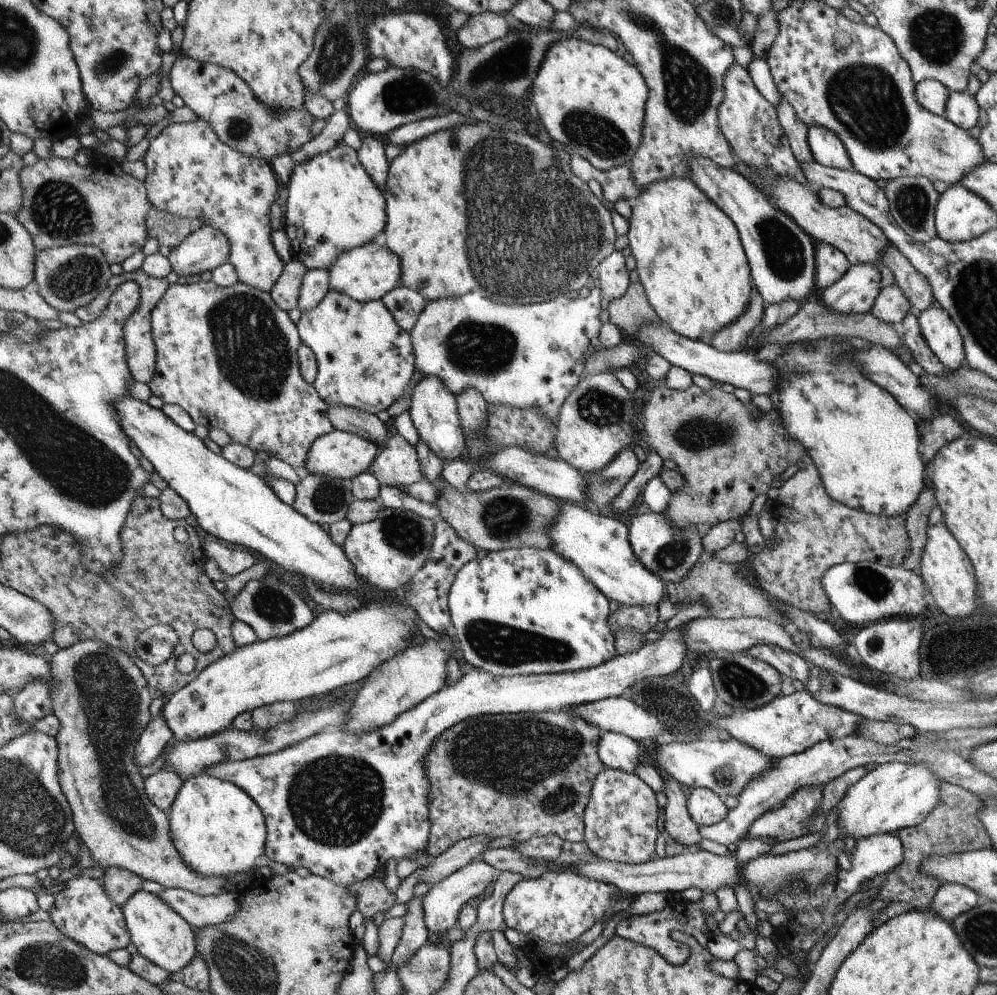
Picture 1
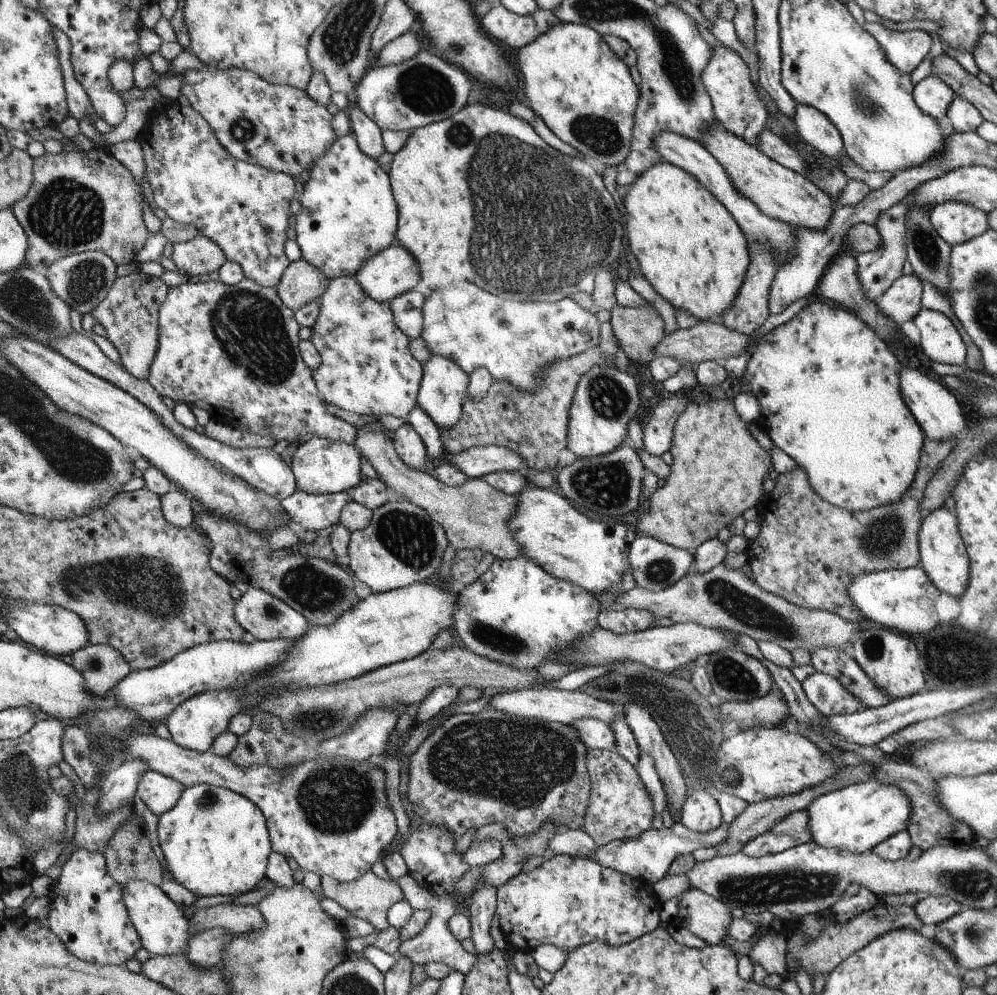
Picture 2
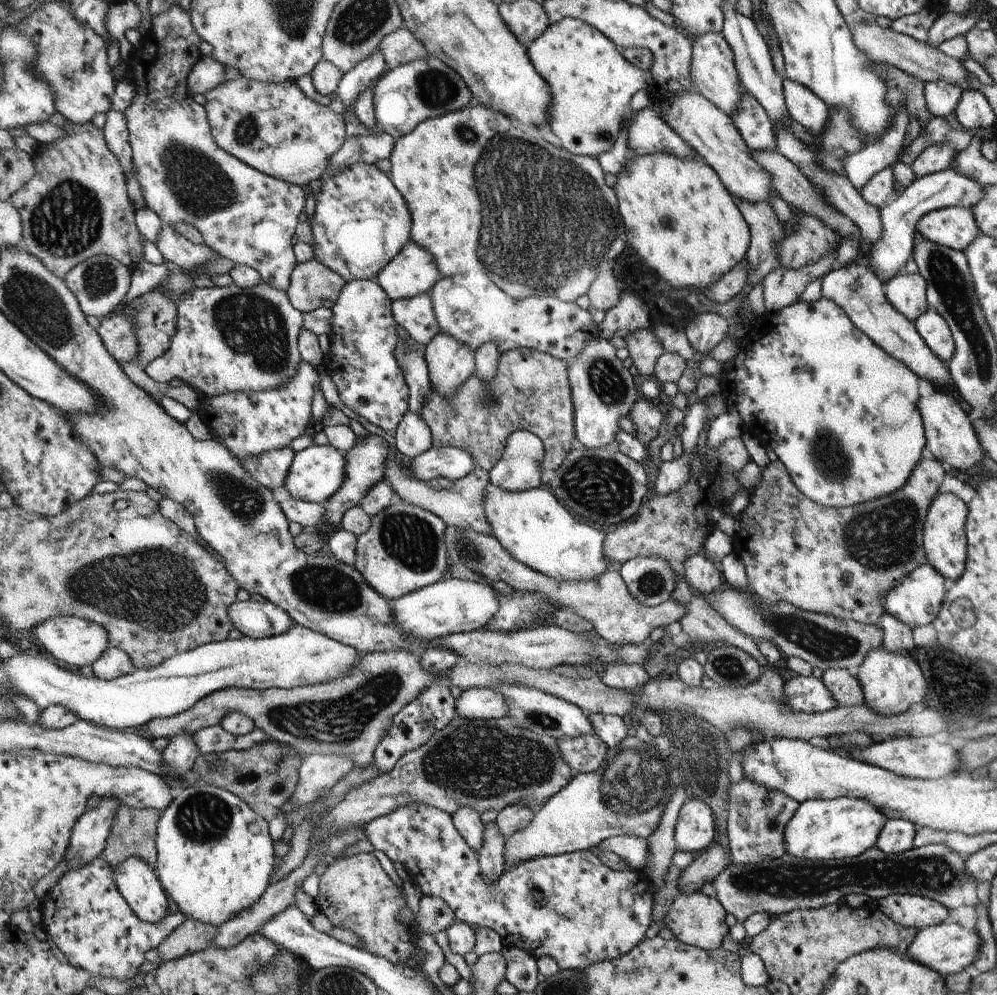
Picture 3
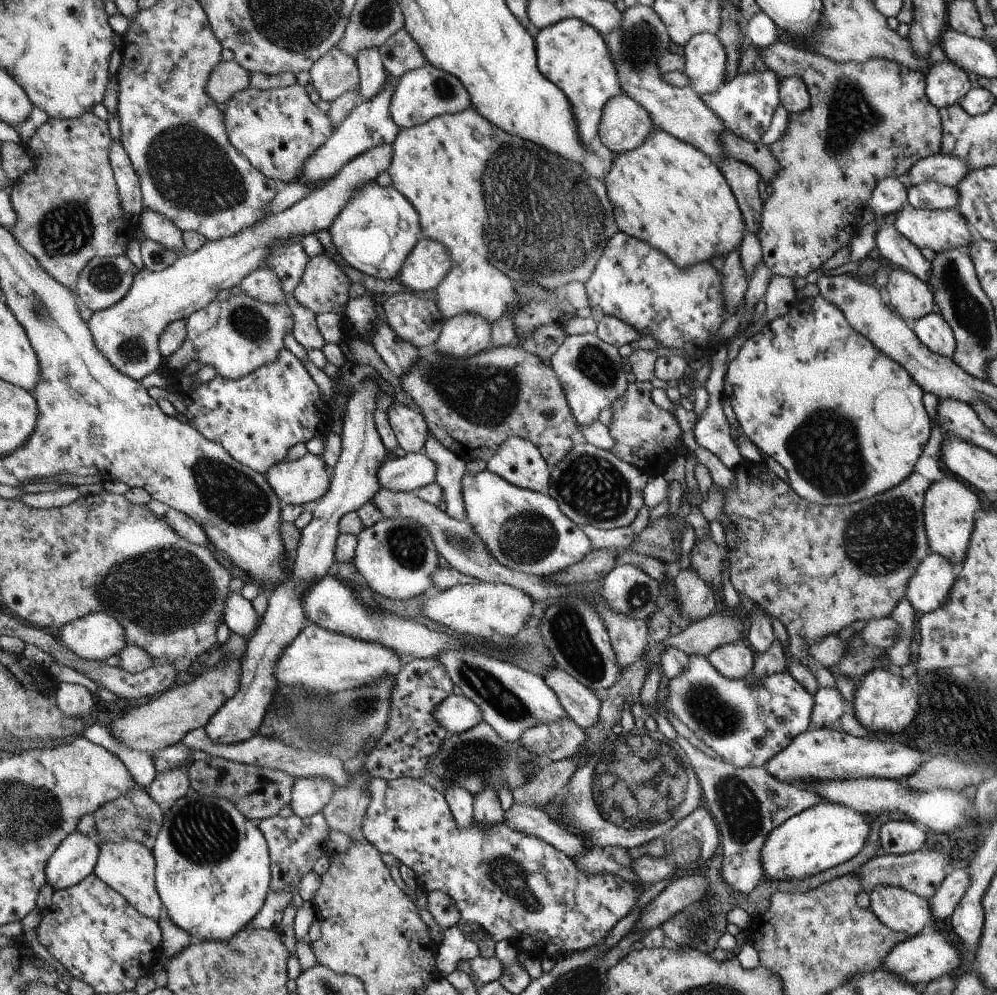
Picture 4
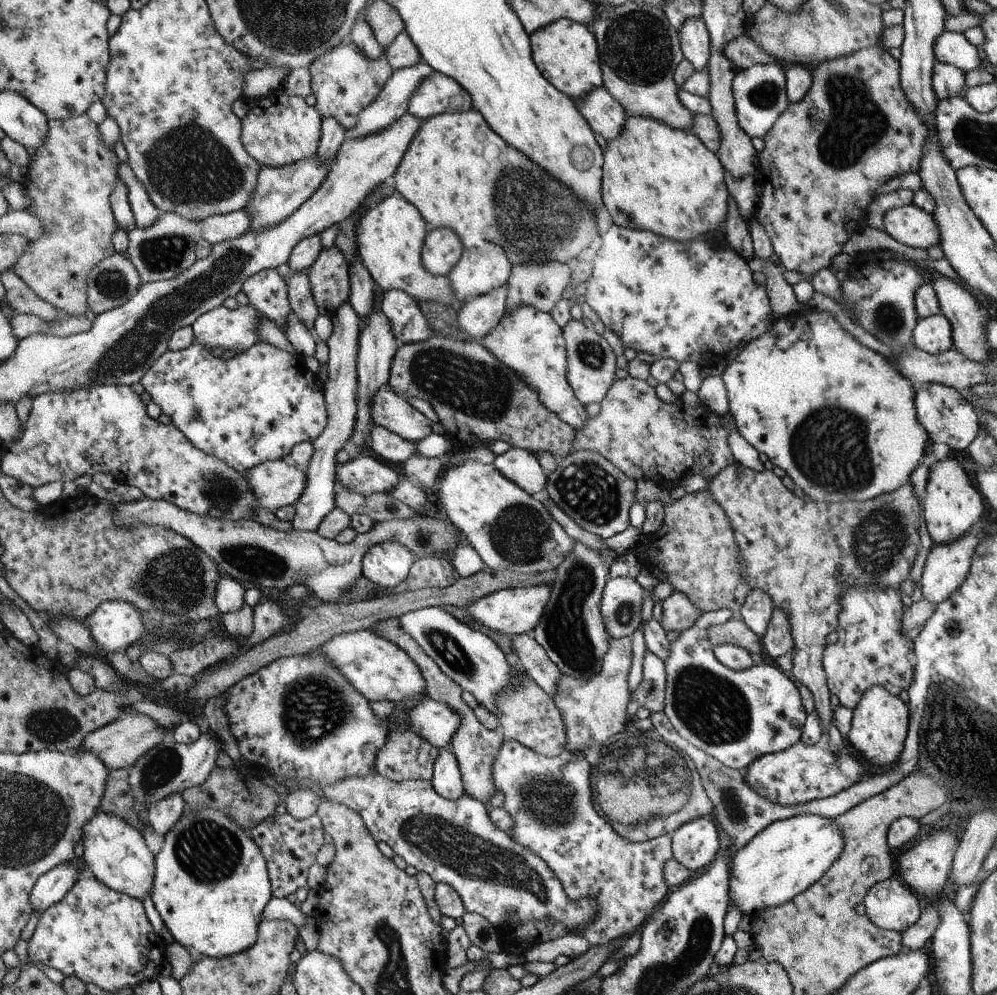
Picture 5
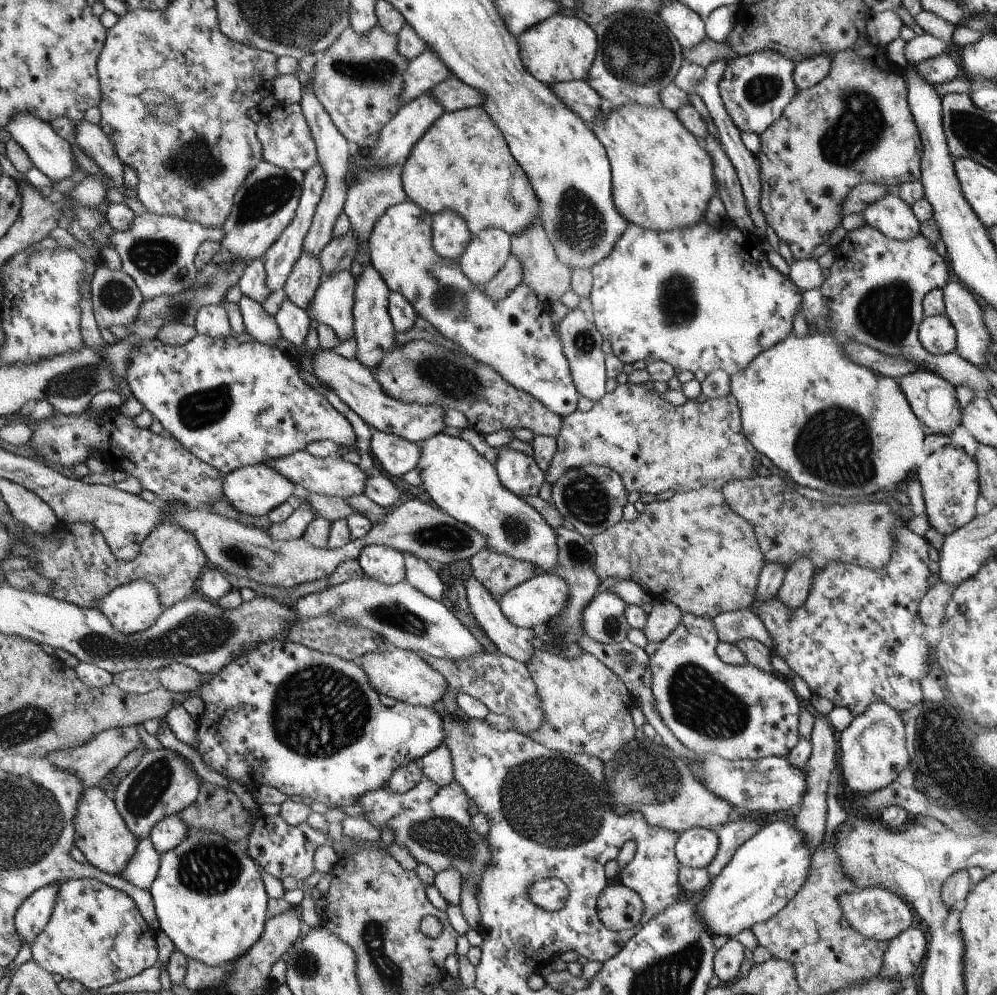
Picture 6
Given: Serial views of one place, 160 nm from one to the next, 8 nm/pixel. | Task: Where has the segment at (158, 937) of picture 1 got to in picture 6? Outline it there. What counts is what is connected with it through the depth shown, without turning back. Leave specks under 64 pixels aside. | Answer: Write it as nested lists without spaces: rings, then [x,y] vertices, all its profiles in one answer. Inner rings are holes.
[[[86,787],[83,790],[83,796],[80,797],[78,810],[74,818],[75,827],[75,846],[87,858],[87,862],[94,868],[100,869],[102,872],[118,875],[126,868],[128,860],[132,858],[138,844],[138,839],[128,830],[126,823],[120,816],[118,807],[111,795],[106,794],[104,790],[98,787]]]

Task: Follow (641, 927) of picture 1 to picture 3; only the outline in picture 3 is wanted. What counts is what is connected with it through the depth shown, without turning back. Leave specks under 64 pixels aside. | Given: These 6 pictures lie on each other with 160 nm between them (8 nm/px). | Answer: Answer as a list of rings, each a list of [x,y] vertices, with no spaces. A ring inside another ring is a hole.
[[[700,893],[680,895],[675,898],[668,914],[663,918],[663,926],[672,932],[676,940],[684,944],[712,950],[721,946],[722,938],[729,932],[726,925],[727,914],[718,899]]]

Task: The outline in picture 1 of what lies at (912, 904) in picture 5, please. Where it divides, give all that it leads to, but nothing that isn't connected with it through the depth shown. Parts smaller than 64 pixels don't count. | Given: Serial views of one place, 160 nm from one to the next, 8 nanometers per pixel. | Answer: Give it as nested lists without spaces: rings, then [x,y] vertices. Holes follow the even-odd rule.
[[[944,883],[934,893],[929,909],[942,920],[950,922],[963,912],[975,907],[981,900],[981,896],[972,889],[956,883]]]

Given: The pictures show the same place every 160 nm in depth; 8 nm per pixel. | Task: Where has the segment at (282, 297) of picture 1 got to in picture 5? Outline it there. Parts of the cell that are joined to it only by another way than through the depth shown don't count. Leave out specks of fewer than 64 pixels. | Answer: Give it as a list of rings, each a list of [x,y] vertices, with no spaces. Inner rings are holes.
[[[324,247],[306,273],[319,314],[332,318],[338,307],[350,298],[350,264],[337,247]]]

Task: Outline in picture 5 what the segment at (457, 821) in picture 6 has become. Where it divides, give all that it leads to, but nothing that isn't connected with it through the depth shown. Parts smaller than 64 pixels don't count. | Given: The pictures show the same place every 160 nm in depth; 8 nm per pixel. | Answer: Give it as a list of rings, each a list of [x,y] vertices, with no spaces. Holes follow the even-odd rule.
[[[374,773],[368,777],[350,777],[336,785],[320,788],[328,801],[340,803],[357,812],[373,837],[386,842],[394,854],[402,856],[418,872],[427,872],[435,883],[444,882],[452,886],[460,895],[466,911],[481,914],[496,928],[503,928],[510,917],[519,924],[532,919],[541,921],[544,917],[552,917],[567,926],[567,934],[577,934],[595,919],[598,906],[593,899],[579,899],[572,903],[563,889],[563,883],[547,862],[512,840],[507,831],[500,830],[492,822],[490,809],[480,799],[472,798],[466,792],[460,798],[450,800],[436,792],[431,780],[396,782]]]

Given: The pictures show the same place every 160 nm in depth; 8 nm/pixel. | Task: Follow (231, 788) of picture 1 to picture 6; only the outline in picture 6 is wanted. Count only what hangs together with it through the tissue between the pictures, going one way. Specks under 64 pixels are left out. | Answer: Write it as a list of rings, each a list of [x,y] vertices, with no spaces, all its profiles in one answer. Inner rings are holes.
[[[193,830],[180,846],[160,855],[158,876],[151,886],[155,913],[159,928],[187,958],[225,967],[246,956],[263,936],[268,896],[260,872],[245,848],[244,842],[229,841],[221,834]]]

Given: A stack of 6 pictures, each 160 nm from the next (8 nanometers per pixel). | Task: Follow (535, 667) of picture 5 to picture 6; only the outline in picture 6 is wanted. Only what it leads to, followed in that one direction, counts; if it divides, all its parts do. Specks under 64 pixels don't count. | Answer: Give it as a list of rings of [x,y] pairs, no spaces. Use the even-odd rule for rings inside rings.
[[[468,559],[449,564],[449,569],[455,580],[460,580],[460,582],[464,584],[469,610],[482,627],[482,630],[486,632],[486,636],[497,646],[498,652],[525,664],[528,660],[531,660],[534,650],[531,640],[536,636],[535,630],[514,626],[514,624],[508,620],[508,617],[504,616],[500,605],[492,598],[490,592],[486,590],[486,587],[480,581],[474,578]]]

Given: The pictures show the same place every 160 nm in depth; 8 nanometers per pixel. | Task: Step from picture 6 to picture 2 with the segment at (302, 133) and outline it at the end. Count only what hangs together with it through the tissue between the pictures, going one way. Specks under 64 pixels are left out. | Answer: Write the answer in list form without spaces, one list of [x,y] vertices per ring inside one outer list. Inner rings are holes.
[[[204,66],[199,72],[190,70],[176,75],[183,78],[181,94],[188,98],[194,110],[211,123],[216,138],[223,146],[241,161],[260,165],[277,173],[298,176],[312,164],[316,164],[338,140],[332,129],[334,115],[326,106],[318,104],[307,90],[290,85],[277,85],[260,78],[260,75],[252,71],[236,67],[220,70]]]

